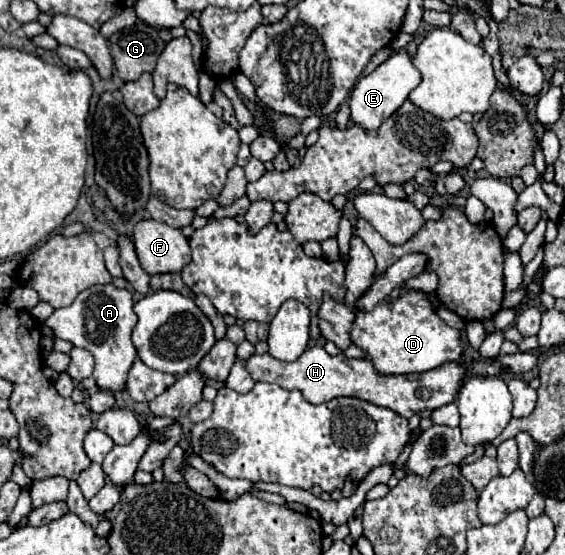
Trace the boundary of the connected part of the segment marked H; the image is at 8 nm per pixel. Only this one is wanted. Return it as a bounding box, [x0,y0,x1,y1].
[243,346,467,418]

